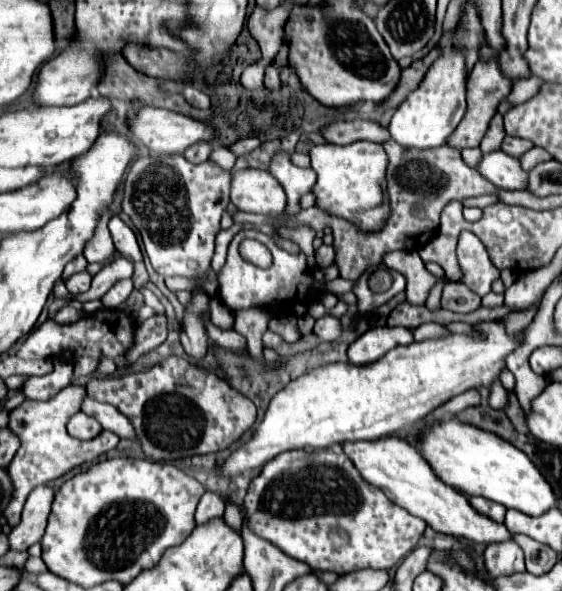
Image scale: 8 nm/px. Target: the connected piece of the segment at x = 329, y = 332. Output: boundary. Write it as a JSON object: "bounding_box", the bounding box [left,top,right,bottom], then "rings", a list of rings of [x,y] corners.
{"bounding_box":[313,314,343,342],"rings":[[[327,314],[327,316],[317,318],[313,332],[315,332],[323,342],[333,342],[333,340],[337,340],[337,338],[341,336],[343,326],[341,326],[341,320],[339,320],[339,318]]]}

